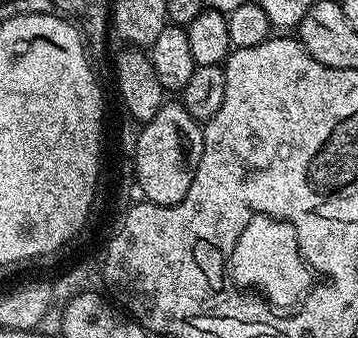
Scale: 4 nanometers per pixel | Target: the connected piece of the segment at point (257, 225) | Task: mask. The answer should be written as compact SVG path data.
M265 214L253 216L240 233L230 257L229 273L235 285L258 291L277 309L298 306L313 286L313 273L298 247L293 225Z

